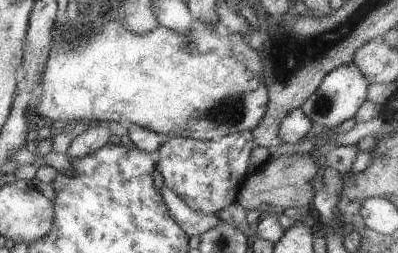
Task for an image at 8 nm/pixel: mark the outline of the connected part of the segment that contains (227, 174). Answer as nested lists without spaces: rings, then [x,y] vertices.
[[[249,131],[233,133],[219,139],[197,140],[194,138],[169,137],[156,151],[156,169],[164,177],[164,186],[170,188],[186,205],[206,215],[217,215],[224,208],[236,203],[239,187],[248,176],[250,156],[255,146]]]

